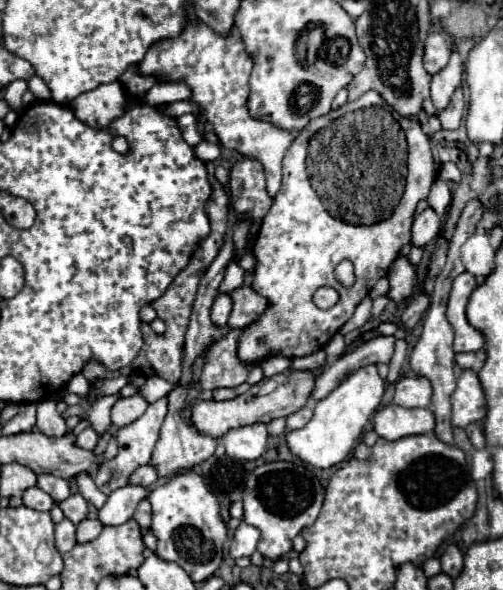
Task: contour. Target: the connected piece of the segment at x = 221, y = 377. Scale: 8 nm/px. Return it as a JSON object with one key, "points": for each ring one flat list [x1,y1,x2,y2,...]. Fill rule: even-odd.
{"points":[[233,329,227,333,227,337,221,337,217,343,213,343,203,367,201,389,237,387,247,381,247,375,253,365,245,365,235,357,239,333,239,329]]}

